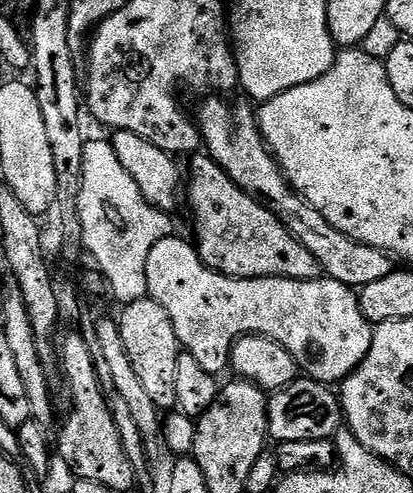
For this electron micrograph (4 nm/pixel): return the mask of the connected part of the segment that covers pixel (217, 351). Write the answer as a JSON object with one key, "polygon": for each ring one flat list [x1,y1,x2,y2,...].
{"polygon":[[171,235,156,243,156,247,152,247,148,270,148,296,168,311,168,319,172,319,172,327,176,327,176,335,183,350,190,353,192,359,196,359,196,363,204,367,204,371,215,375,227,372,230,346,238,338,251,335,271,337,290,352,299,370,309,380,320,381,328,386,345,381,368,355,374,329,364,311,360,311,357,292,344,283,329,279,293,281,287,277,226,277,208,269,200,259,197,248,187,241]]}

